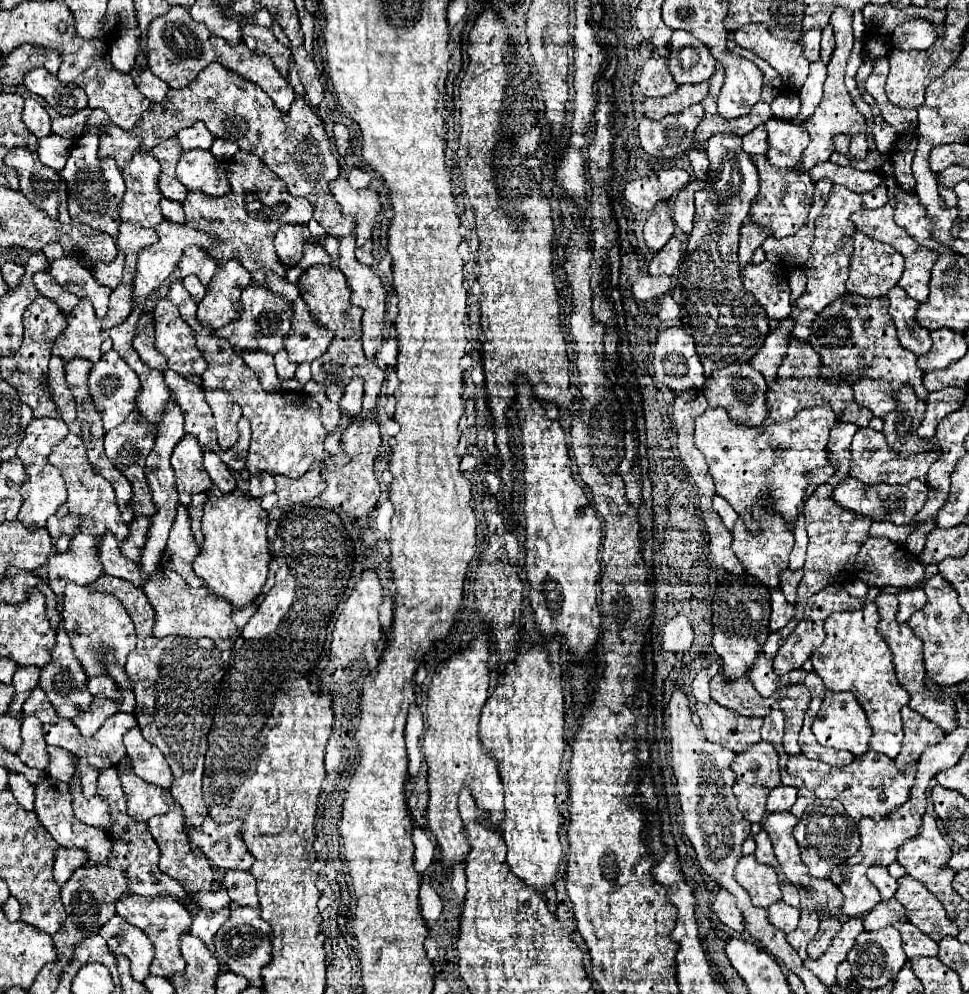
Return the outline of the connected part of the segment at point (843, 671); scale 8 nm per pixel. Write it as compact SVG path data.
M877 588L869 590L865 608L855 612L835 612L825 620L825 642L811 654L811 664L827 690L855 694L873 728L869 748L895 758L903 740L903 722L899 712L901 706L909 704L909 694L897 682L891 650L877 630L879 614L873 602L877 592Z

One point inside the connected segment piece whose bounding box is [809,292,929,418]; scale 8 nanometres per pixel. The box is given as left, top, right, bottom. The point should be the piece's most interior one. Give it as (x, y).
(851, 335)

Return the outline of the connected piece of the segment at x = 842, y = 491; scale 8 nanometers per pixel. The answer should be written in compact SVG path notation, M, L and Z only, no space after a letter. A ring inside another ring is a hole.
M845 478L833 492L833 500L837 504L841 504L843 508L849 508L857 514L865 514L871 516L871 520L875 522L893 522L897 526L901 524L913 524L917 512L923 508L925 500L927 500L927 484L919 482L919 480L911 480L909 484L861 484L857 478Z

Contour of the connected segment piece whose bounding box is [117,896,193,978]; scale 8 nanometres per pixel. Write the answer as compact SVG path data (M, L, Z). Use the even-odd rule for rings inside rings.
M123 896L117 902L117 914L121 918L125 918L129 924L141 928L149 936L149 940L153 942L155 956L153 956L153 964L149 968L151 976L167 978L167 976L171 976L175 972L183 972L185 970L185 960L181 956L179 944L181 944L183 932L189 930L189 924L191 924L193 916L187 912L187 908L179 900L173 900L171 896L155 896L155 898Z

